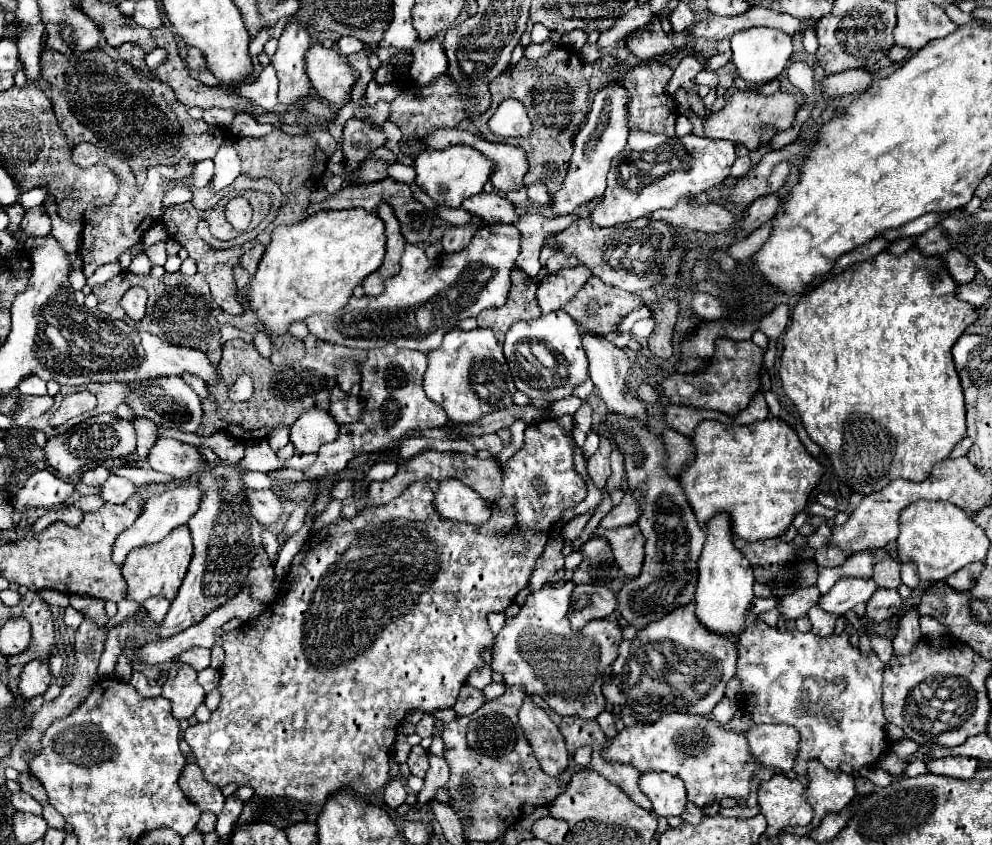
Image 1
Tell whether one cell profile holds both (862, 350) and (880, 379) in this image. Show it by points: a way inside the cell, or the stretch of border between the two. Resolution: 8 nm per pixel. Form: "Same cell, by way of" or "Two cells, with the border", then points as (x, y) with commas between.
Same cell, by way of (868, 366)

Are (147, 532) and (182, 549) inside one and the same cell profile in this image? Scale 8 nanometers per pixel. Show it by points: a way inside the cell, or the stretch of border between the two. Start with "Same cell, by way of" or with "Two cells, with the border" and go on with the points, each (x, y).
Two cells, with the border (121, 568), (123, 568), (127, 555), (133, 549), (149, 548), (151, 545), (159, 544), (159, 541), (162, 541), (173, 529), (187, 524)

